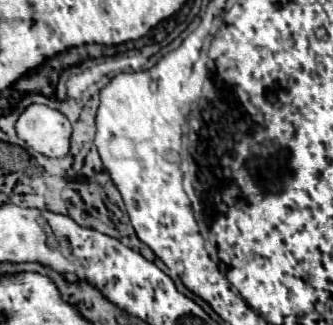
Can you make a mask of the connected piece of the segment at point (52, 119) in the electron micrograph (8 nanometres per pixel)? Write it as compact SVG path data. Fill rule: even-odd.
M31 105L19 117L17 135L37 153L47 157L65 157L69 153L71 123L69 119L45 105Z

